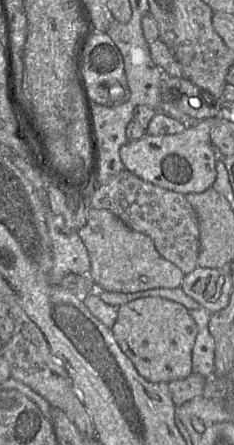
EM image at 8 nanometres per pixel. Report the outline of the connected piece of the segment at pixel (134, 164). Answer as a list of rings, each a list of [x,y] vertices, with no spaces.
[[[211,117],[178,134],[150,135],[146,133],[120,148],[120,157],[127,170],[157,186],[184,195],[203,192],[213,186],[217,177],[216,150],[211,141],[211,128],[217,119]]]

